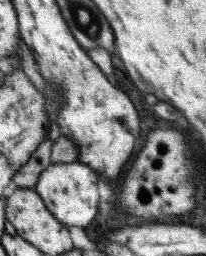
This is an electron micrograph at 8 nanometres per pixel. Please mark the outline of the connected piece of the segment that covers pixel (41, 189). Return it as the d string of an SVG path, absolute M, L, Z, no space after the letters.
M81 162L49 163L38 175L32 189L43 200L44 206L66 228L80 226L84 228L97 216L98 192L96 181L98 174Z

